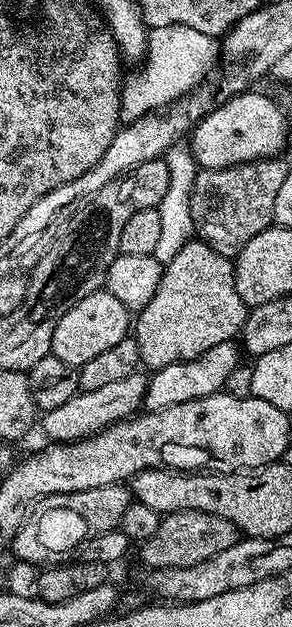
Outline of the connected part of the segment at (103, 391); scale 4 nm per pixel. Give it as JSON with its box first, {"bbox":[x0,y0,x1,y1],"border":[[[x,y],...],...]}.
{"bbox":[39,370,148,443],"border":[[[138,370],[131,373],[131,377],[123,377],[99,389],[80,390],[75,397],[71,397],[71,401],[44,412],[40,416],[39,427],[45,430],[46,440],[55,443],[77,443],[80,439],[92,439],[111,425],[124,423],[138,414],[142,410],[148,384],[148,378]]]}

